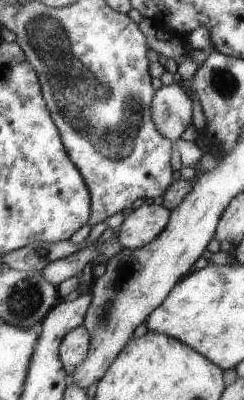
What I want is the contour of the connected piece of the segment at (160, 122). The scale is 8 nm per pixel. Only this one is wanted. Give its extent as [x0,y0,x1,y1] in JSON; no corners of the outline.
[152,83,193,142]

